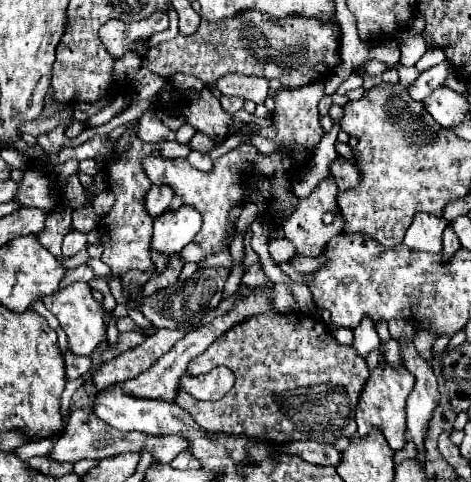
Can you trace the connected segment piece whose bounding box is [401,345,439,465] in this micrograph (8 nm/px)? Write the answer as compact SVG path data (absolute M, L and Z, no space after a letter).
M401 345L405 367L415 375L415 387L407 399L407 429L409 439L417 447L417 459L423 465L423 439L427 435L427 423L435 407L439 405L439 387L431 367L417 355L413 345Z

